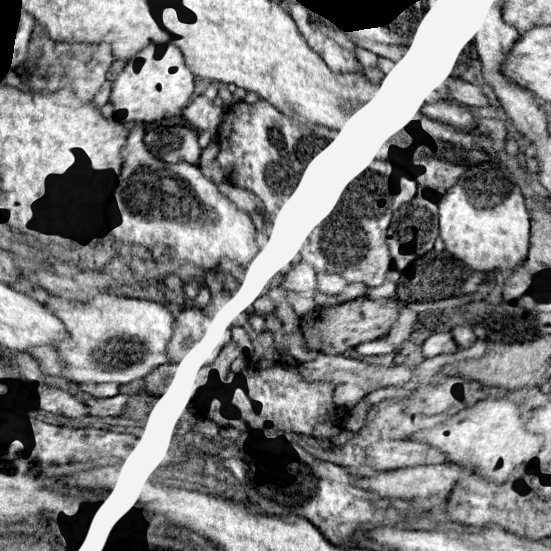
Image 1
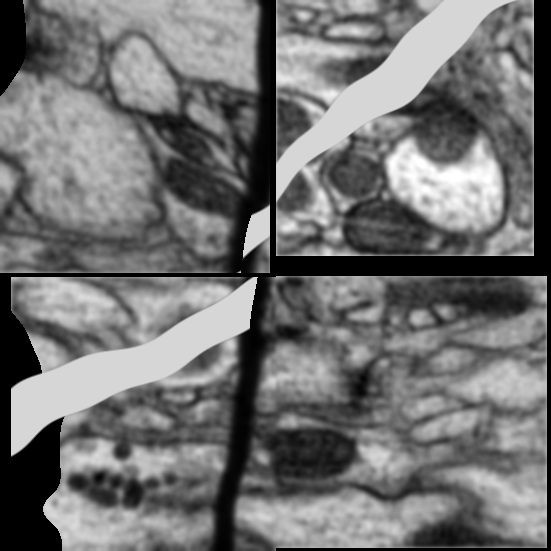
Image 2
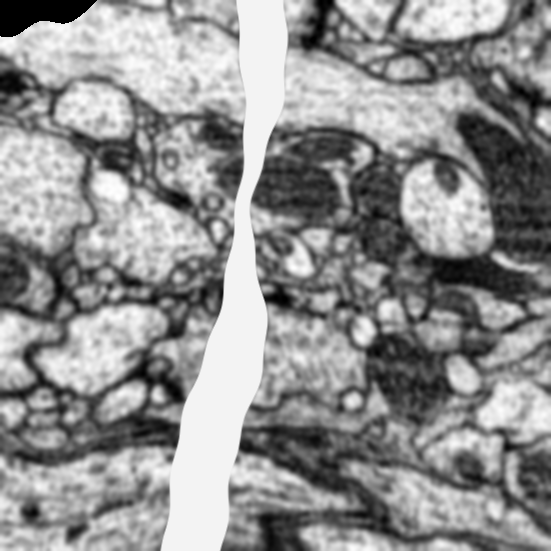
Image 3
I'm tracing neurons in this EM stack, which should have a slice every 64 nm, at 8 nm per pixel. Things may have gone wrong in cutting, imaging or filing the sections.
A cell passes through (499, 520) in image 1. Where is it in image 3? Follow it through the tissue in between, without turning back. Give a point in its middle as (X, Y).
(543, 479)

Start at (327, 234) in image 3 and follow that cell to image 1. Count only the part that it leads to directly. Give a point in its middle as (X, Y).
(329, 284)

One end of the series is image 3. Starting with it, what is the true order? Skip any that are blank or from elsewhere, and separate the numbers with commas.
3, 2, 1

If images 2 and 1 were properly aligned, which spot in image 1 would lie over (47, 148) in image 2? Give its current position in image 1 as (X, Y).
(28, 164)

